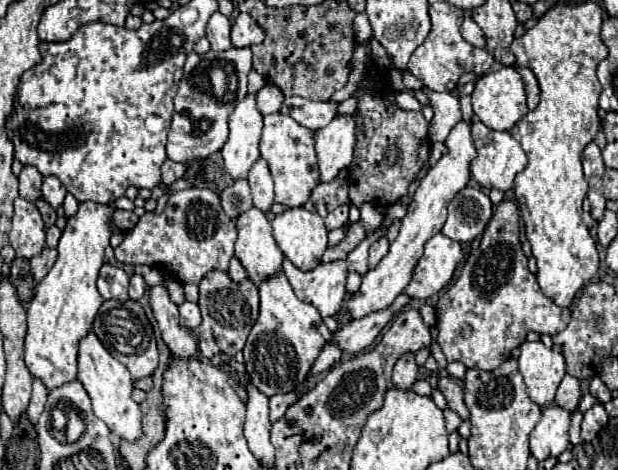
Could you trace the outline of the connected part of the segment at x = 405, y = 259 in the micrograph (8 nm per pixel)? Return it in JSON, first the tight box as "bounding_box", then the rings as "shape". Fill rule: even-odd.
{"bounding_box":[346,119,476,319],"shape":[[[462,119],[460,123],[456,123],[452,127],[450,135],[446,137],[444,145],[448,151],[420,179],[420,185],[410,201],[410,209],[408,209],[406,217],[402,219],[400,233],[398,233],[396,241],[390,245],[388,255],[374,269],[370,269],[364,275],[360,289],[356,293],[352,293],[350,299],[346,299],[346,311],[348,311],[350,319],[362,319],[362,317],[382,311],[394,303],[394,299],[410,283],[412,269],[416,267],[416,261],[420,259],[420,253],[424,251],[424,243],[442,229],[446,215],[448,215],[448,203],[470,181],[470,161],[476,157],[476,147],[474,147],[474,139],[472,139],[472,121]]]}

